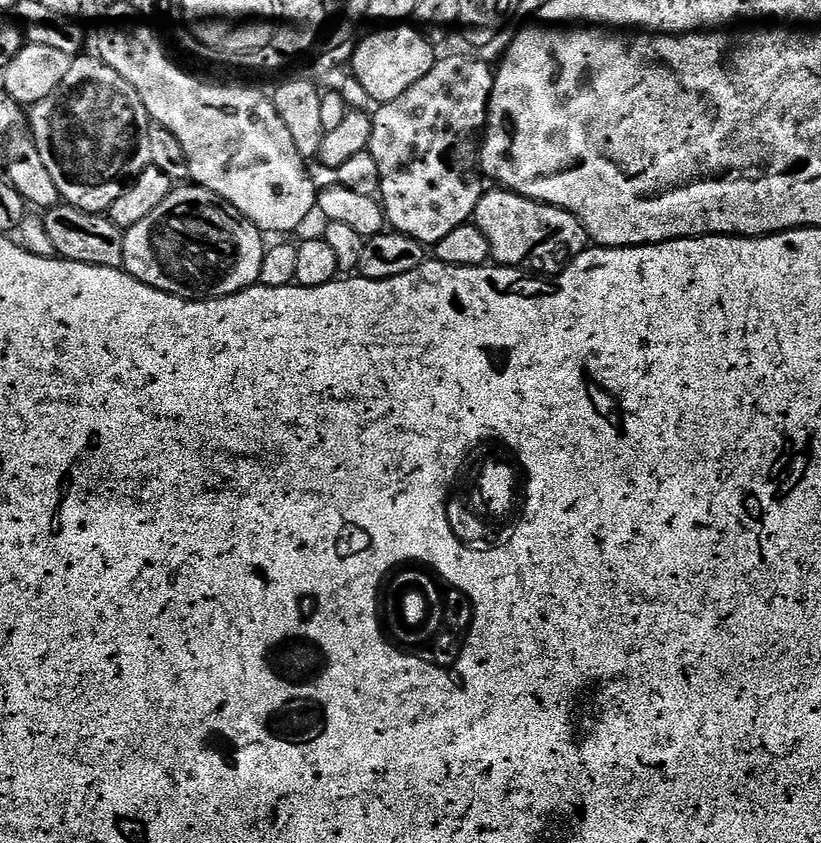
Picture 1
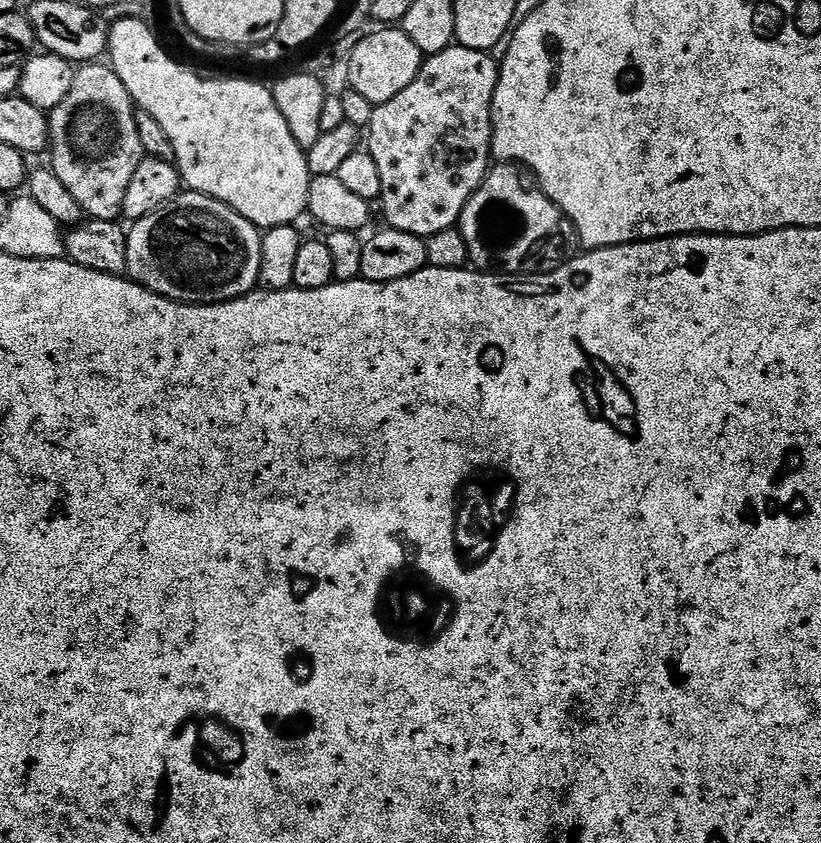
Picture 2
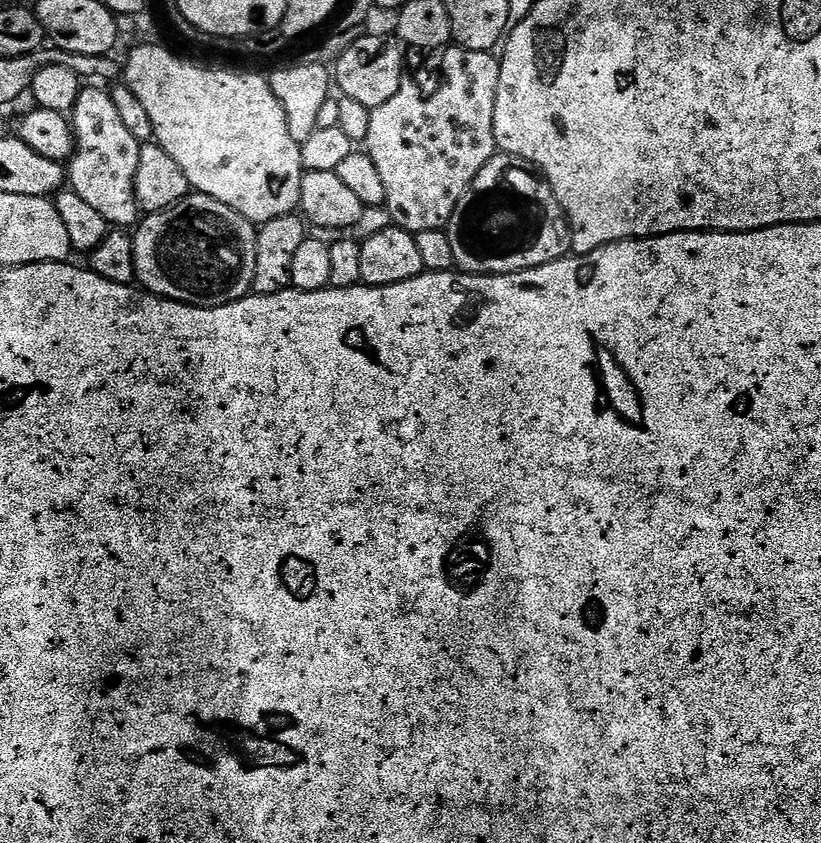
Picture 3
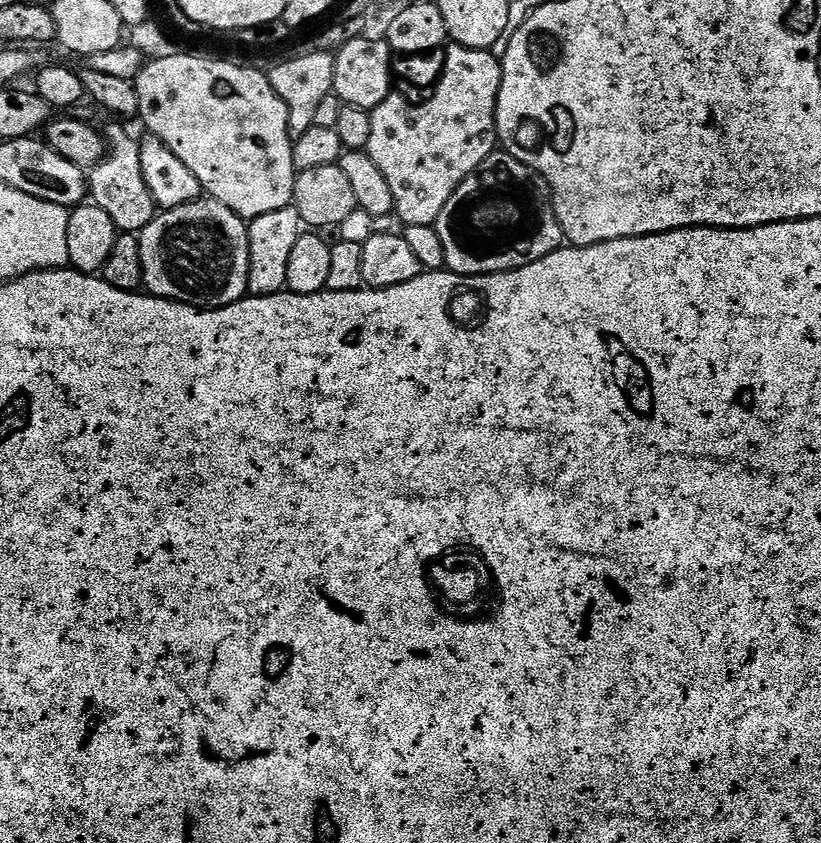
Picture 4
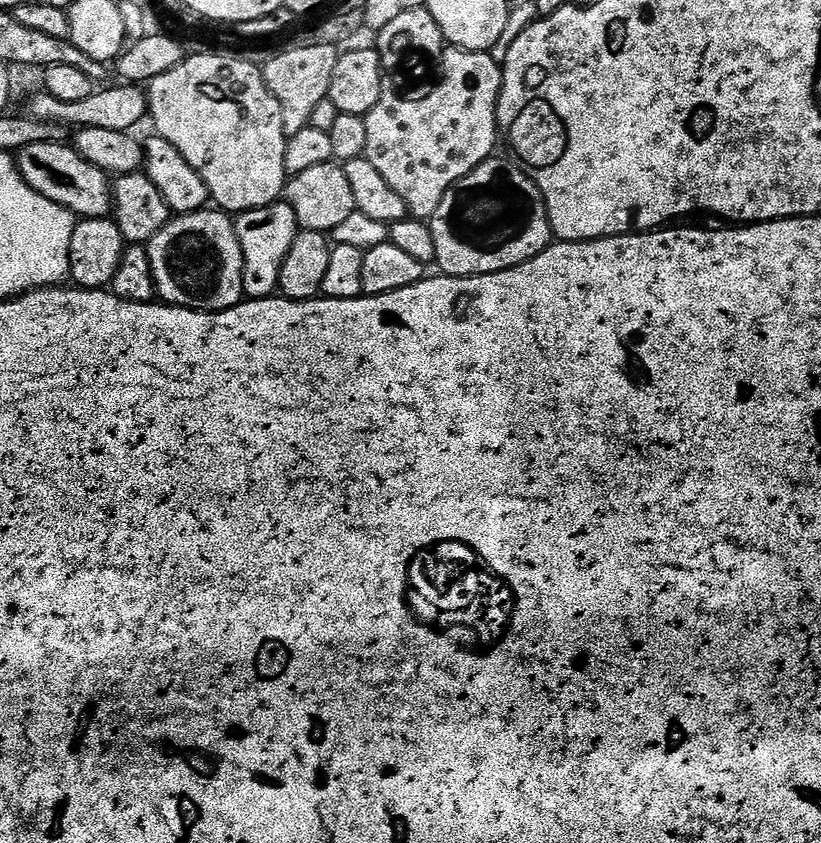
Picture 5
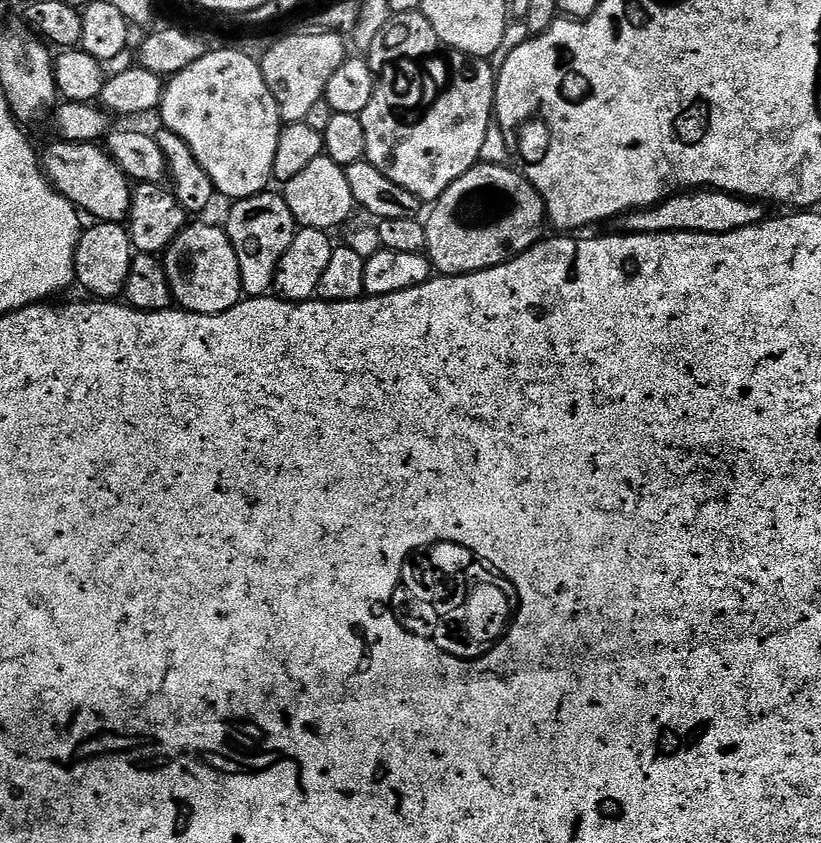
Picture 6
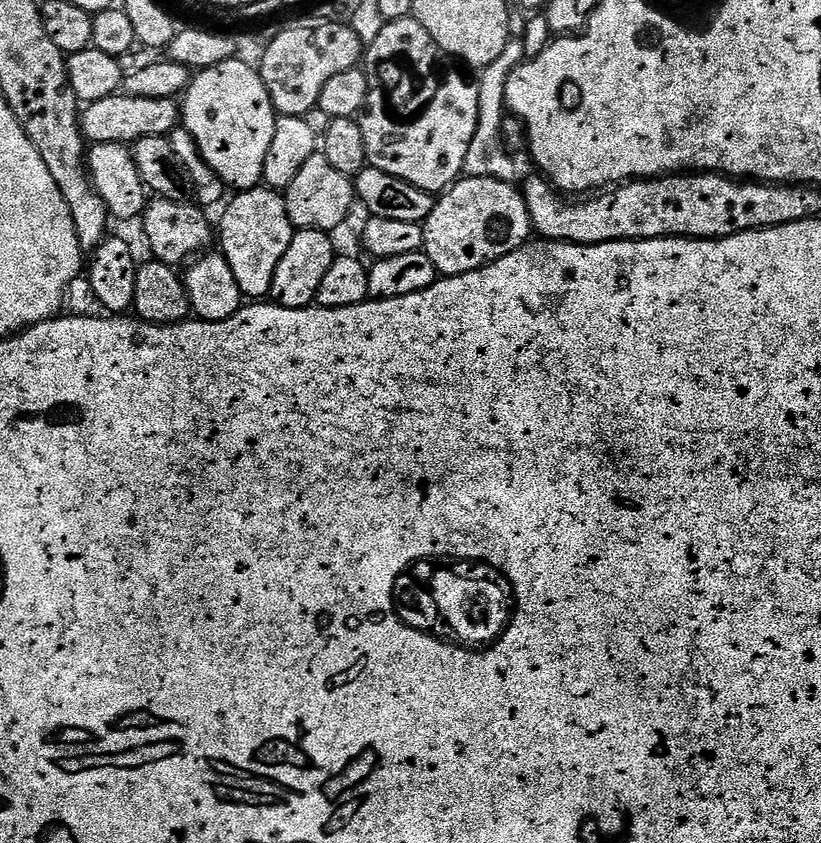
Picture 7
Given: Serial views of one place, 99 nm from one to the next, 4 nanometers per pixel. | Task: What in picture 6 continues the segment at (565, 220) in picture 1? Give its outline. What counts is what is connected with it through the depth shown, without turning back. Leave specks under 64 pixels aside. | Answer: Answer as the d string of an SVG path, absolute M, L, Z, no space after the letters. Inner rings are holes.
M481 162L466 174L462 174L462 178L458 178L458 182L450 185L440 195L440 199L431 205L432 213L424 224L426 255L437 273L463 278L471 272L481 272L504 264L513 256L520 256L540 243L545 235L544 228L546 229L544 200L536 187L525 178L524 173L512 168Z

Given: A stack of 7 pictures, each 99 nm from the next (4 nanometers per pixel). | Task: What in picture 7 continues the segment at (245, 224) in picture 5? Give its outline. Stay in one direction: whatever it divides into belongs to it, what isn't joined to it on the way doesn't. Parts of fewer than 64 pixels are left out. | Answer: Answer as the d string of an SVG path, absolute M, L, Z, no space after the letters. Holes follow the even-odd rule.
M267 186L240 190L228 204L220 224L218 220L218 248L230 262L240 295L244 298L264 298L272 291L274 270L282 262L282 254L290 246L294 229L286 214L283 195Z

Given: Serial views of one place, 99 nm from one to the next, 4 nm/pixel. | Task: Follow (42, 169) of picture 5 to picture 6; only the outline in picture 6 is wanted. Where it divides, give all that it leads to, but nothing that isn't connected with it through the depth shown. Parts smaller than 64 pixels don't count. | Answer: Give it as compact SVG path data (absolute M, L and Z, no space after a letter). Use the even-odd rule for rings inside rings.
M55 142L42 152L45 176L57 192L61 192L81 213L89 212L93 221L102 224L124 224L132 213L133 181L114 162L99 143L70 144Z

